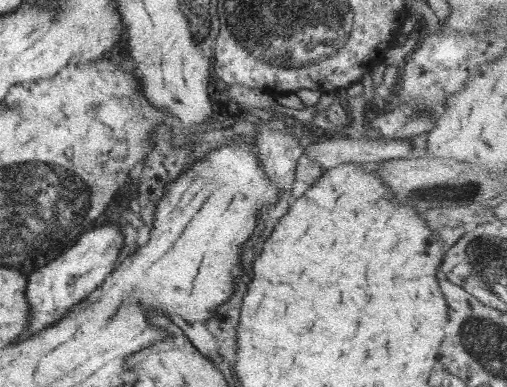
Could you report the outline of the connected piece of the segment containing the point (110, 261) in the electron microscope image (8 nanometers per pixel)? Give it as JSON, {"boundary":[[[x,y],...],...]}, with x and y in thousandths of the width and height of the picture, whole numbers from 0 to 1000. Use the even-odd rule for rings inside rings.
{"boundary":[[[211,574],[199,587],[183,587],[154,610],[152,625],[112,667],[53,705],[49,765],[61,791],[61,835],[53,855],[37,871],[37,881],[53,876],[57,866],[69,866],[101,835],[112,832],[116,822],[124,822],[140,791],[160,783],[176,755],[199,739],[231,685],[243,615],[243,597],[227,576]]]}

